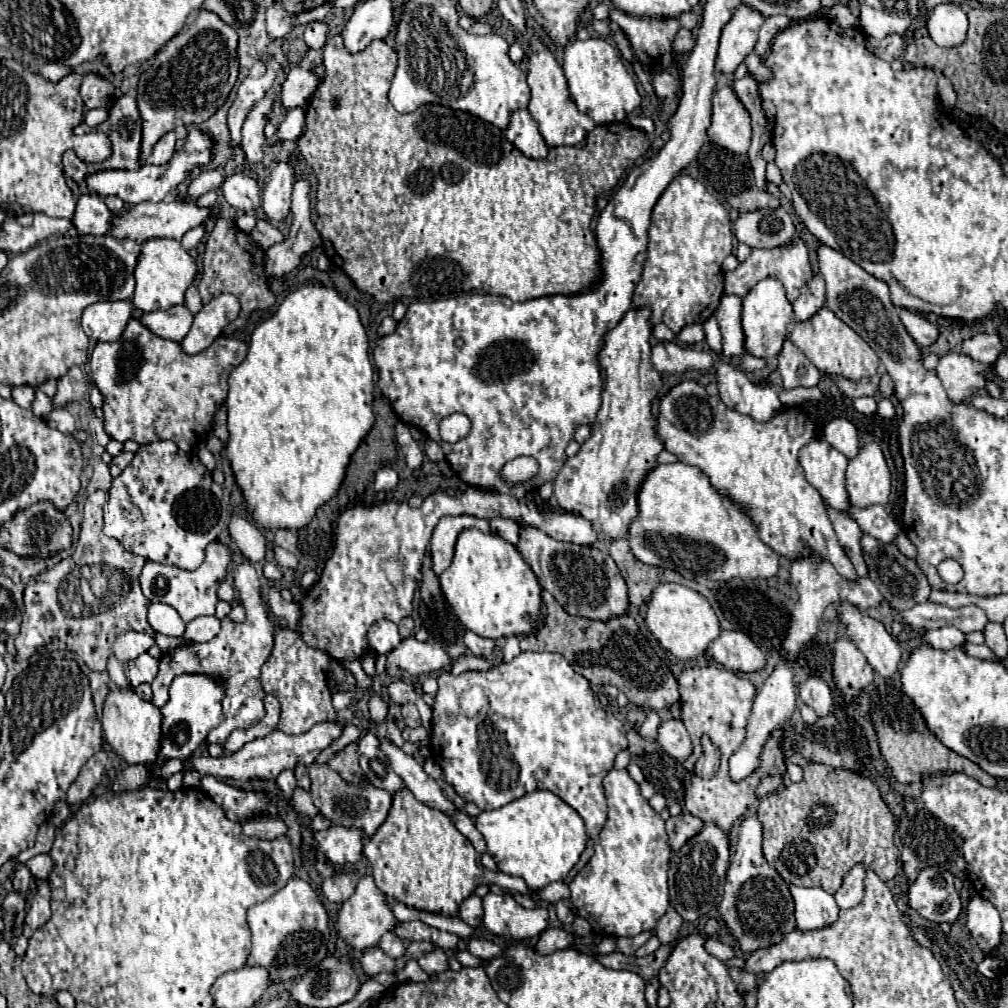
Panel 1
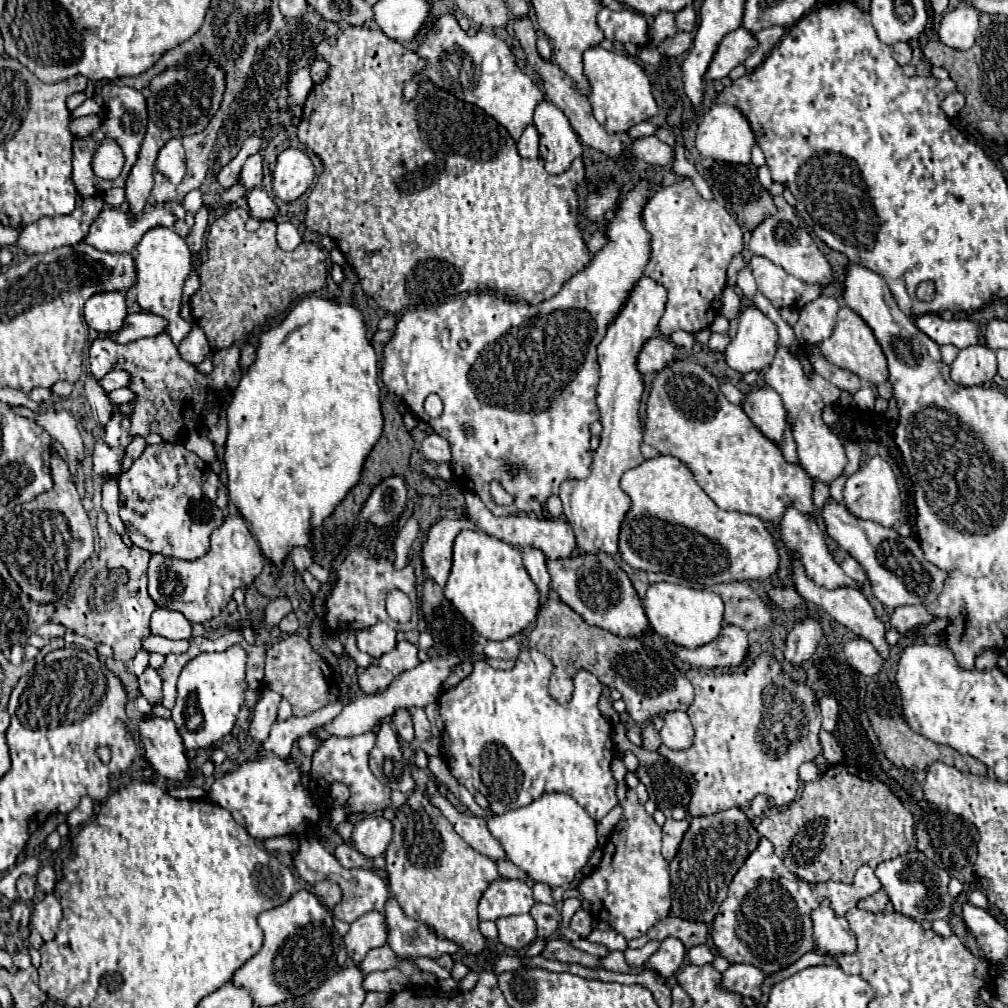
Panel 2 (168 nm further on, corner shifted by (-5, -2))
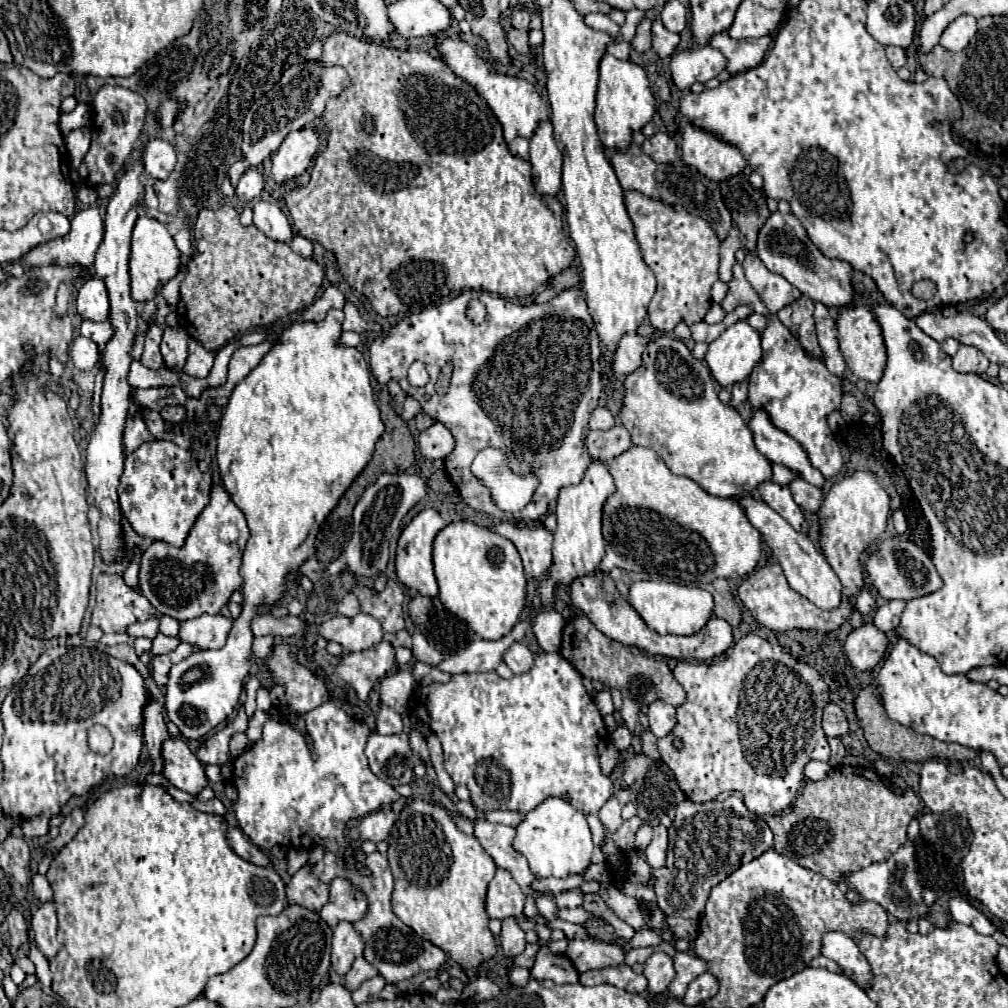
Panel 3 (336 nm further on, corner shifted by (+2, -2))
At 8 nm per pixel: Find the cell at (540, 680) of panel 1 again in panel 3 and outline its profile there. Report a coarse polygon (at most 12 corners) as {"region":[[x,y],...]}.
{"region":[[559,653],[423,687],[481,811],[597,815],[599,709]]}

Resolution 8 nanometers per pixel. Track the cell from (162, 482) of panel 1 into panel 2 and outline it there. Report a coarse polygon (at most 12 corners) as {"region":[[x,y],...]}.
{"region":[[182,443],[122,473],[134,545],[198,559],[228,491]]}

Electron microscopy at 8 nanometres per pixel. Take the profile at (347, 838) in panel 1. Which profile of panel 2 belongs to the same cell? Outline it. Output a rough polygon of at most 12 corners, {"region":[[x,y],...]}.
{"region":[[386,817],[356,823],[352,845],[378,857],[392,841]]}

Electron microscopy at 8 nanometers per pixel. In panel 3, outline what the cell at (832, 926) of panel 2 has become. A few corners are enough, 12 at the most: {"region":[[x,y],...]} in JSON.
{"region":[[827,931],[821,955],[857,985],[871,985],[869,963],[849,935]]}

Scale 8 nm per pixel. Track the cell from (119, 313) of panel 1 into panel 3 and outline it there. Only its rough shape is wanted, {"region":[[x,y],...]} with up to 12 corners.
{"region":[[99,277],[79,289],[77,313],[109,321],[109,295]]}

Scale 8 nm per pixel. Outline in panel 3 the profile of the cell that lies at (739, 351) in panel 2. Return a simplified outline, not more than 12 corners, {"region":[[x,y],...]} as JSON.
{"region":[[727,327],[705,361],[721,387],[745,381],[761,361],[761,335]]}

